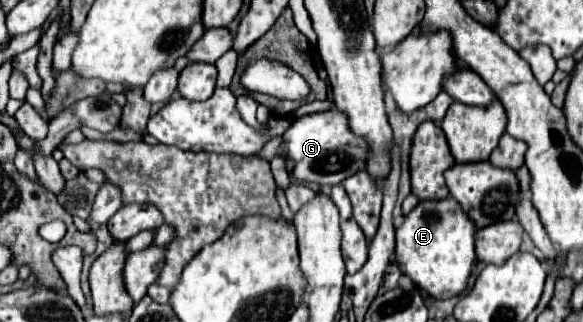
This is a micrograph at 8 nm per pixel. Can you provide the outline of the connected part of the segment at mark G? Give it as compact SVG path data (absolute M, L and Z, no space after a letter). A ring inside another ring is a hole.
M330 109L324 113L312 113L298 117L282 135L282 145L278 155L286 159L286 171L300 183L316 183L318 187L324 185L338 185L346 177L354 175L358 169L364 167L366 161L366 145L348 131L346 119L338 109Z

